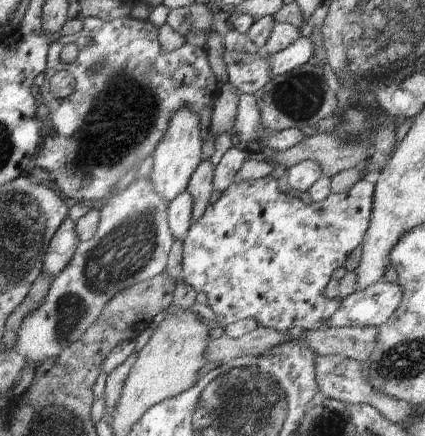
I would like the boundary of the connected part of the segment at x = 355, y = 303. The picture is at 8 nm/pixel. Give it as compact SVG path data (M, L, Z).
M380 279L344 299L329 319L328 327L379 327L398 309L402 296L402 288L397 282Z

